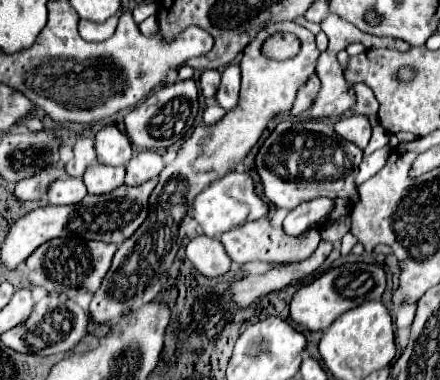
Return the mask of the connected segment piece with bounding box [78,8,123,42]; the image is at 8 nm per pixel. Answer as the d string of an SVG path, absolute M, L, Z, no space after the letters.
M121 8L116 16L112 16L108 22L102 22L102 24L96 24L90 20L79 20L78 30L81 37L89 42L99 42L110 38L117 28L122 12L123 9Z

